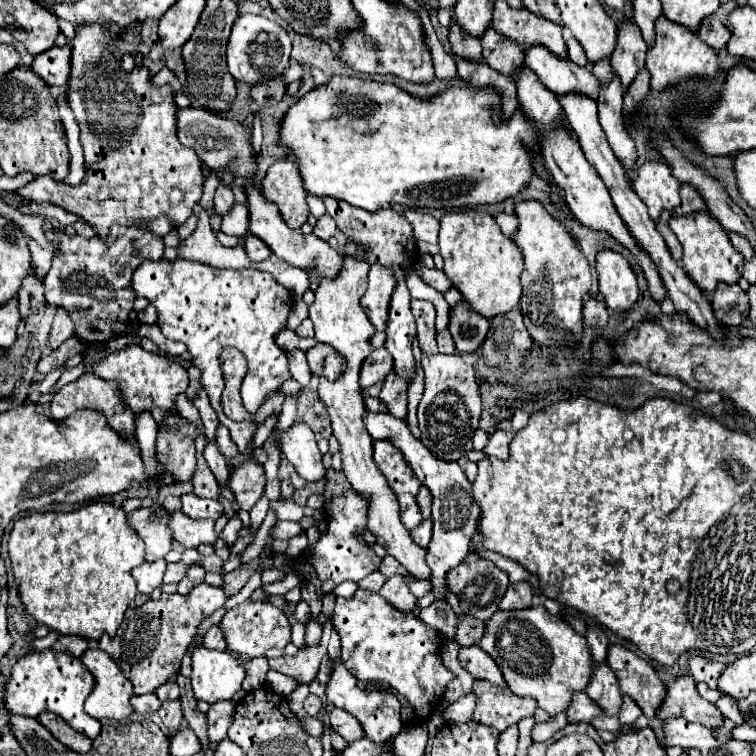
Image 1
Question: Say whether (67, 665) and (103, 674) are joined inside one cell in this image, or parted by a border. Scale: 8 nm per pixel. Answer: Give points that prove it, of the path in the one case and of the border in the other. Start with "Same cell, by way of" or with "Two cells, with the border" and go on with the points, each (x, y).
Two cells, with the border (80, 657), (82, 664), (92, 674), (95, 682), (90, 695), (85, 699), (84, 710), (89, 716), (102, 722)

